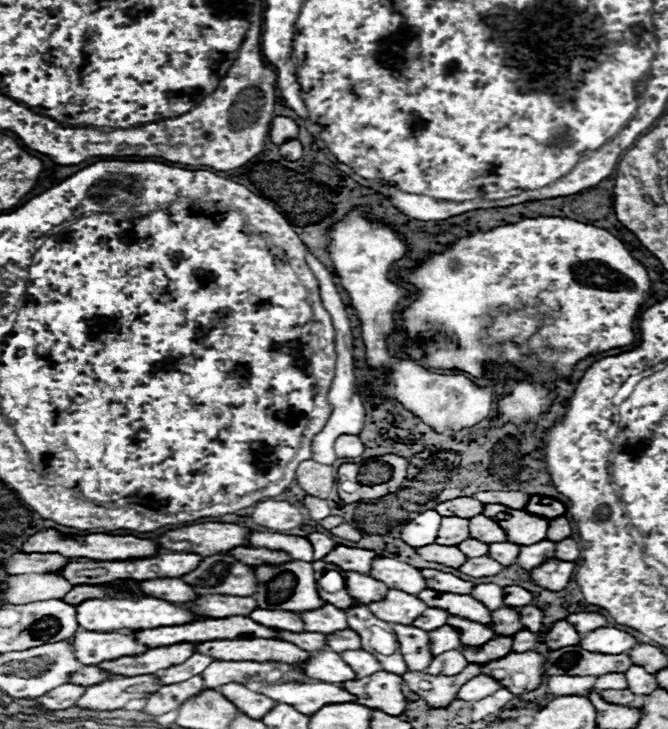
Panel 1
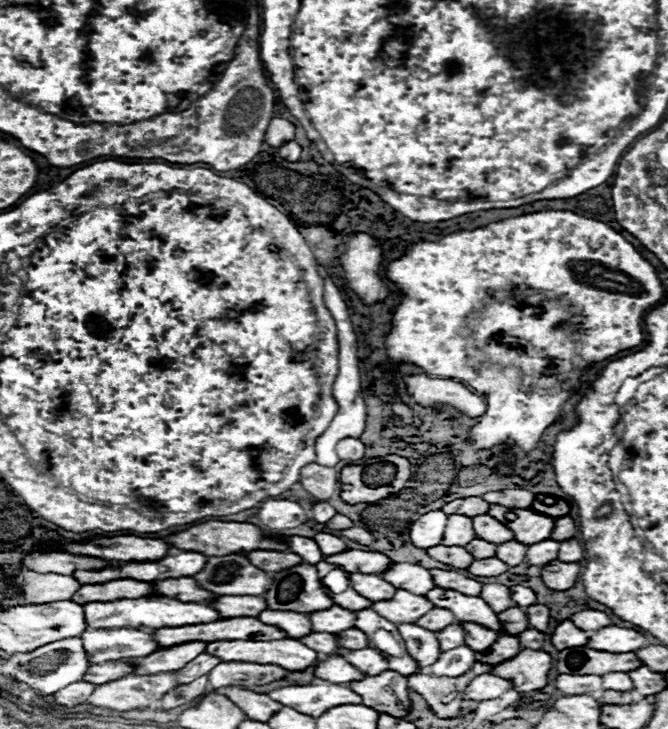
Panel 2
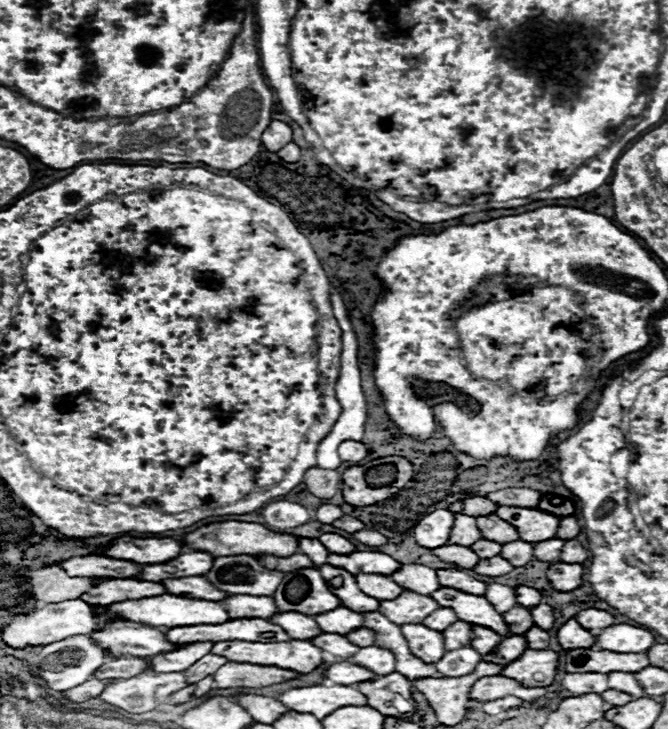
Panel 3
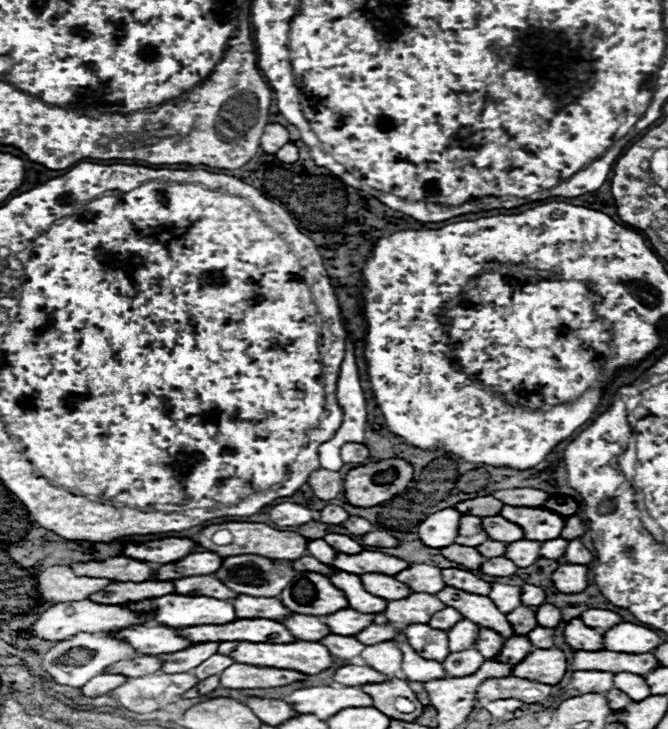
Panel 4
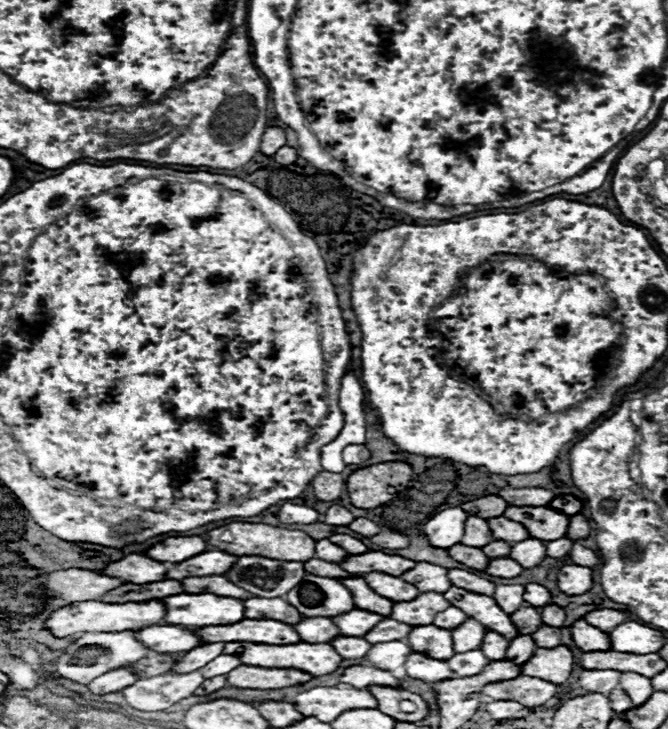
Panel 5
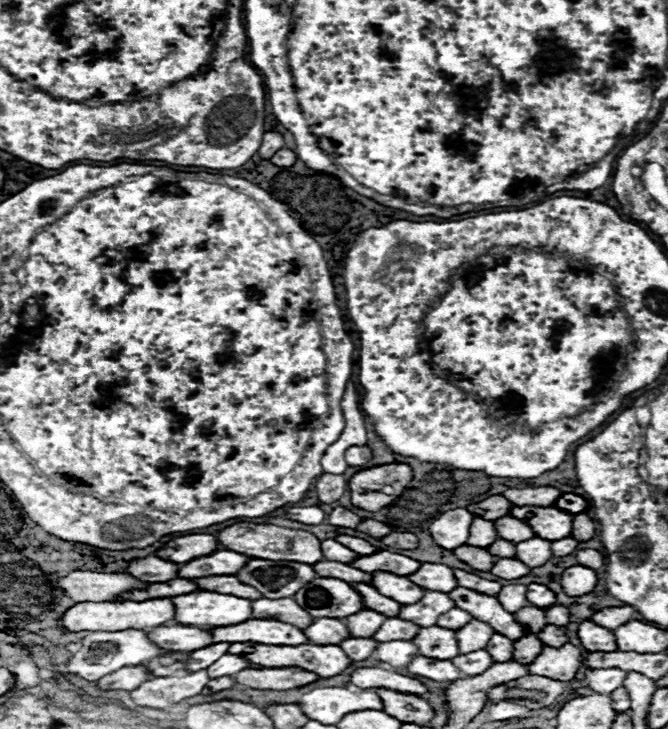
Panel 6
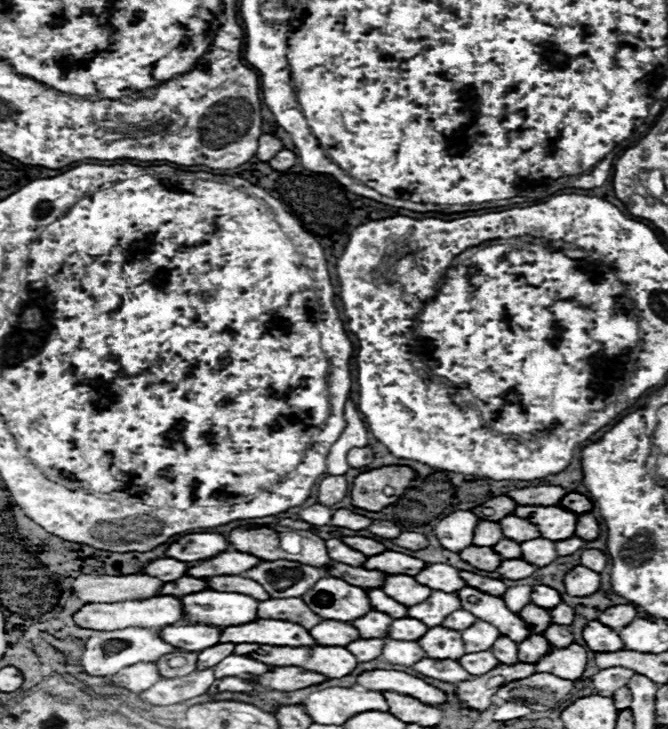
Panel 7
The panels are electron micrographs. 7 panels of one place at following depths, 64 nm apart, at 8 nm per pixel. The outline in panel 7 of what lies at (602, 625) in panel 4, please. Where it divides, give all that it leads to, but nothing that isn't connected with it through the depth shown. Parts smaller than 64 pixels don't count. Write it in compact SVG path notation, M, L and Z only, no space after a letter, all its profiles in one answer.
M620 604L620 606L612 606L612 608L604 610L604 612L598 616L598 620L600 620L602 624L614 628L614 630L620 630L620 628L628 626L632 620L636 620L636 616L638 616L638 612L636 612L634 606L630 606L630 604Z

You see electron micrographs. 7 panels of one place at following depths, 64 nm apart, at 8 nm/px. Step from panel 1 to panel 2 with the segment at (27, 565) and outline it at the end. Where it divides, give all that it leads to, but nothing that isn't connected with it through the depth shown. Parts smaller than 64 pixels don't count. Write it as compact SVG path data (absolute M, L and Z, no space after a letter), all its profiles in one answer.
M36 554L36 556L28 556L24 560L28 564L30 570L36 572L62 572L66 576L72 576L78 570L104 570L104 568L112 568L112 566L120 566L120 562L110 562L110 560L102 560L102 558L90 558L90 556L74 556L74 554Z

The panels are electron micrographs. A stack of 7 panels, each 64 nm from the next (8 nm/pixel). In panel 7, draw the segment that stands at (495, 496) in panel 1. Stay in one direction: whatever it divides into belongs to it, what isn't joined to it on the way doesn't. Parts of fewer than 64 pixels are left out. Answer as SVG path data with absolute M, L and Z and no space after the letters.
M553 485L532 486L512 490L508 496L520 506L556 506L568 492Z

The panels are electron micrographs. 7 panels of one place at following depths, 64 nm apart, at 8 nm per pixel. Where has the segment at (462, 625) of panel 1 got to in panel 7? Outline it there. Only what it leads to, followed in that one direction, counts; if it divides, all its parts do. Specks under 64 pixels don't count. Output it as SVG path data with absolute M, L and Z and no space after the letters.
M500 636L500 640L496 640L496 644L492 646L492 652L496 652L496 658L500 660L500 664L518 662L518 644L506 636Z

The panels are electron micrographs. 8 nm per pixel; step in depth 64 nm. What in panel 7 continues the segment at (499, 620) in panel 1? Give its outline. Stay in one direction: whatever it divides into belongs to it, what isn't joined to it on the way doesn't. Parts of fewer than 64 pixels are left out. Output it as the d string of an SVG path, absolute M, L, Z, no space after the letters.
M528 604L520 610L520 616L524 616L524 622L532 628L532 632L544 632L552 624L552 616L546 608L536 608L534 604Z

